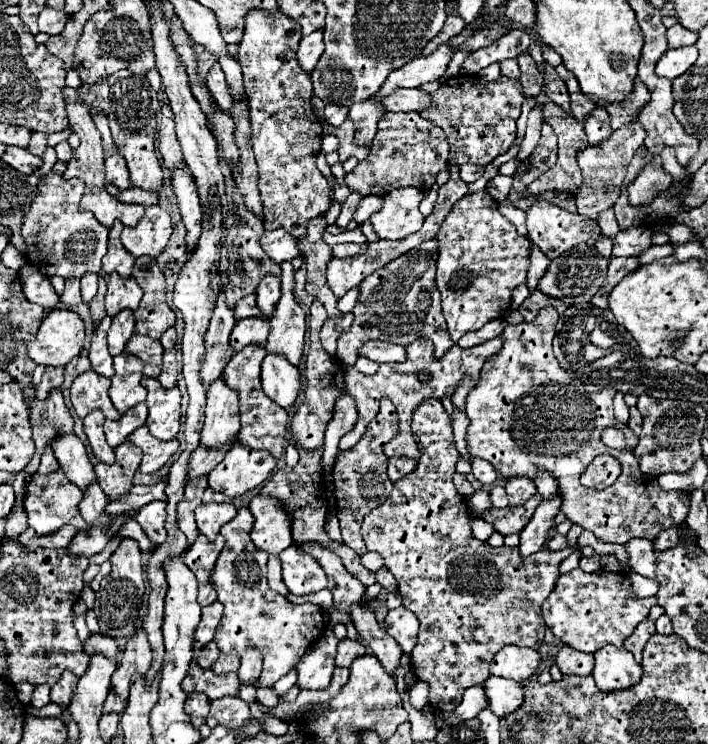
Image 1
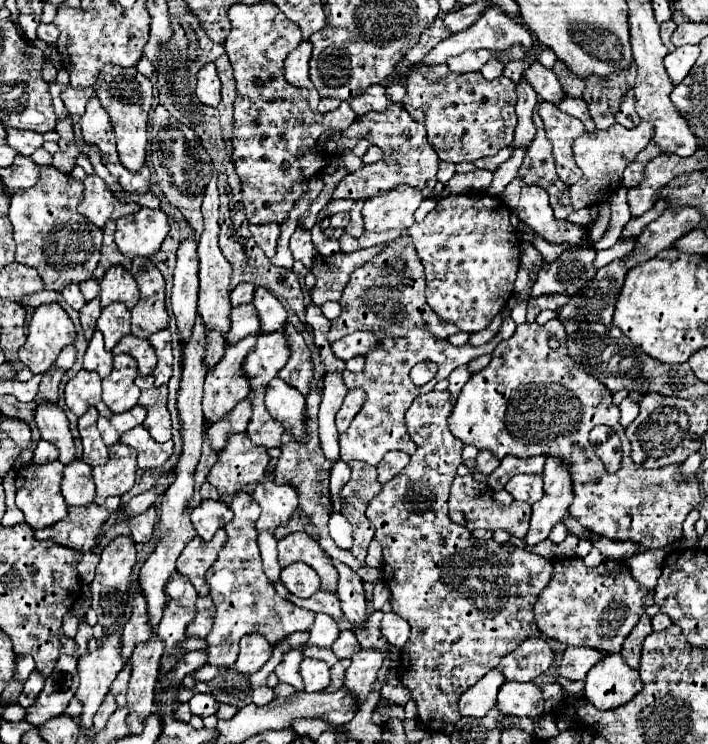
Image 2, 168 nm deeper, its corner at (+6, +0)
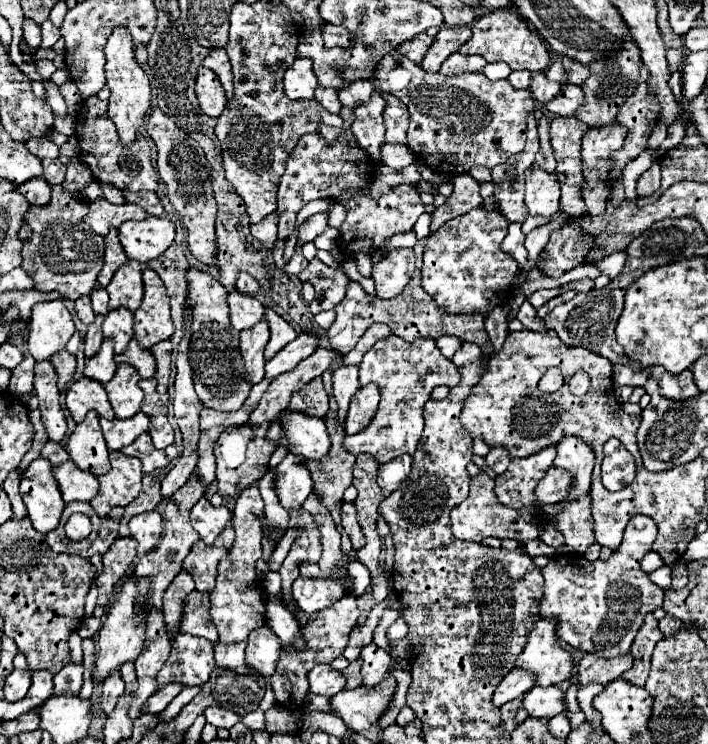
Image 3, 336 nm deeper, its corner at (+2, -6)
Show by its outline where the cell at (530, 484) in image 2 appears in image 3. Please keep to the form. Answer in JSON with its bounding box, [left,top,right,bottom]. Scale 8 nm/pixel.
[535,467,571,505]

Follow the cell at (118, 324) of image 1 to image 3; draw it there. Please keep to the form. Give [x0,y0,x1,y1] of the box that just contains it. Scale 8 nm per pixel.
[103,307,133,353]

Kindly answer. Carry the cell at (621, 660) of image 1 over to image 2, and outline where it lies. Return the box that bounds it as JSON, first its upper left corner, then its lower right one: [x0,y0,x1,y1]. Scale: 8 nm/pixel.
[585,653,641,709]

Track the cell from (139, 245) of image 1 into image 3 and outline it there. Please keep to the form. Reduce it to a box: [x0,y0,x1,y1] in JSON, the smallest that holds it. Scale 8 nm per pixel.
[119,217,175,265]

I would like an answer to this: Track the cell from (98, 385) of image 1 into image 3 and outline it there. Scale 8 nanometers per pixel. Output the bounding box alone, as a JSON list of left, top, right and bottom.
[67,377,115,423]

